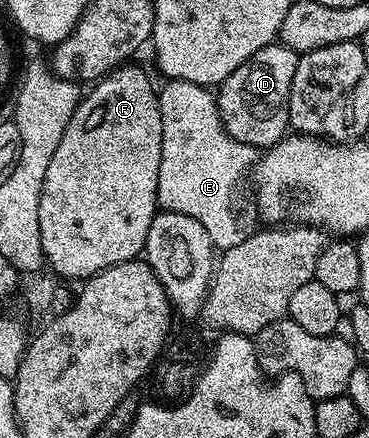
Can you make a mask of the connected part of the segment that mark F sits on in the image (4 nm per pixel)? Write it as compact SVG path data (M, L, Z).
M125 63L119 69L112 70L107 77L95 82L92 89L83 94L79 105L74 110L57 151L50 159L50 165L46 170L45 182L42 183L41 199L38 201L38 235L41 239L41 247L44 252L44 260L47 268L52 268L57 273L57 278L80 277L87 279L104 269L114 267L118 263L137 260L144 252L144 244L150 231L150 223L158 212L156 192L158 191L158 163L162 159L162 115L160 114L160 98L157 90L152 89L152 81L139 69L136 63Z

